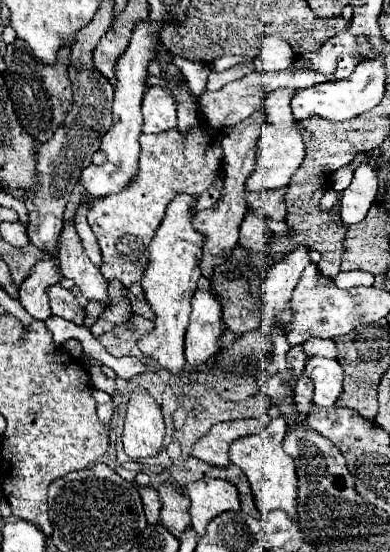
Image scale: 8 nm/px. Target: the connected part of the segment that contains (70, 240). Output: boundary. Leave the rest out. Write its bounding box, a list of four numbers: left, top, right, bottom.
[59,225,109,309]

